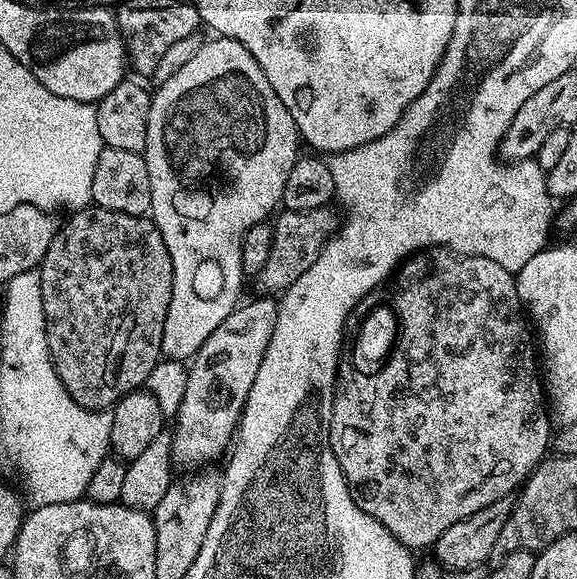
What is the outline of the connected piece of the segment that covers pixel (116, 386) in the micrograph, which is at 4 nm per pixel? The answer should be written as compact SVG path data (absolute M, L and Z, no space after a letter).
M95 205L82 207L71 212L68 220L59 224L50 249L46 249L46 257L39 265L40 284L42 285L42 309L46 313L46 341L50 345L50 357L54 361L54 369L66 385L66 393L78 401L78 405L89 409L111 409L118 400L129 391L143 388L147 384L150 373L162 359L162 329L166 325L166 313L170 309L170 297L174 285L174 269L170 265L170 253L166 249L166 241L162 241L162 233L158 233L151 218L130 213L114 213L110 209L102 209Z

